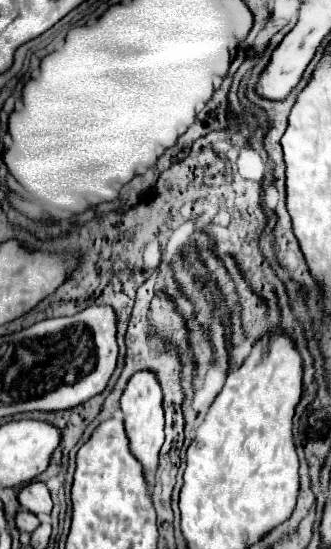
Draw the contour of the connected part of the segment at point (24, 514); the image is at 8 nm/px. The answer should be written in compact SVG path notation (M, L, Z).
M20 510L16 514L16 526L18 530L24 530L24 532L34 532L38 526L40 526L40 518L28 510Z

